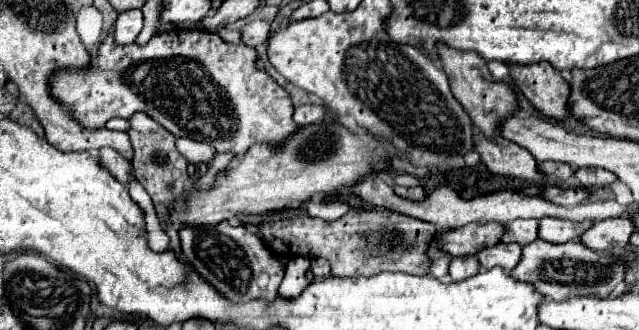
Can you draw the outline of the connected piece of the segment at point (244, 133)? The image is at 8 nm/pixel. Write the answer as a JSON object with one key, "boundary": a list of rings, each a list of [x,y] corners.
{"boundary":[[[173,28],[153,36],[145,46],[137,46],[135,42],[121,46],[111,30],[101,40],[95,62],[81,70],[55,70],[51,74],[49,92],[59,104],[67,106],[71,118],[85,128],[103,128],[105,122],[115,116],[131,118],[135,112],[145,112],[175,138],[185,136],[207,142],[217,152],[235,152],[241,156],[257,142],[281,144],[293,134],[293,130],[297,130],[289,94],[265,70],[257,70],[255,62],[255,48],[223,42],[217,34],[207,30]]]}

